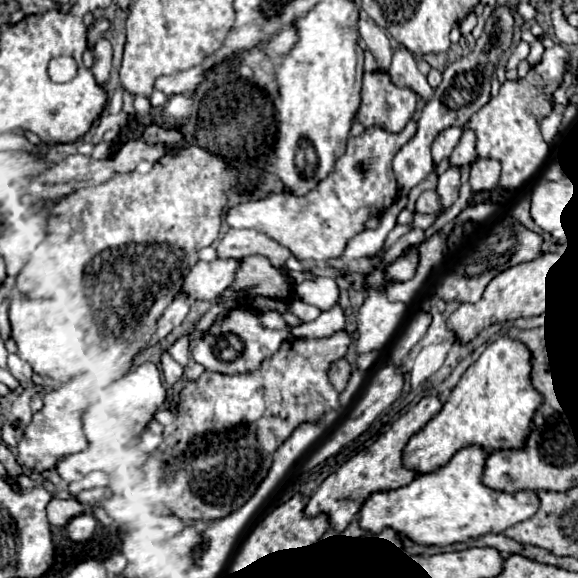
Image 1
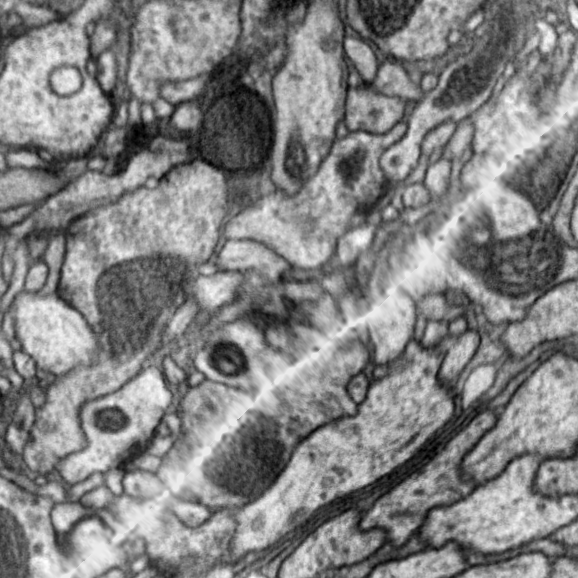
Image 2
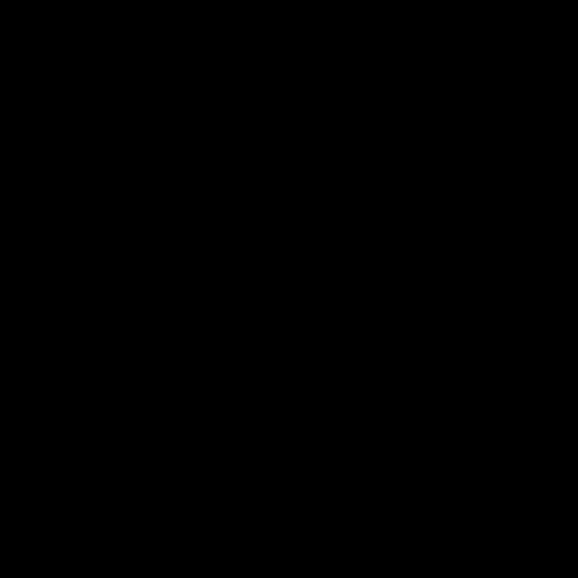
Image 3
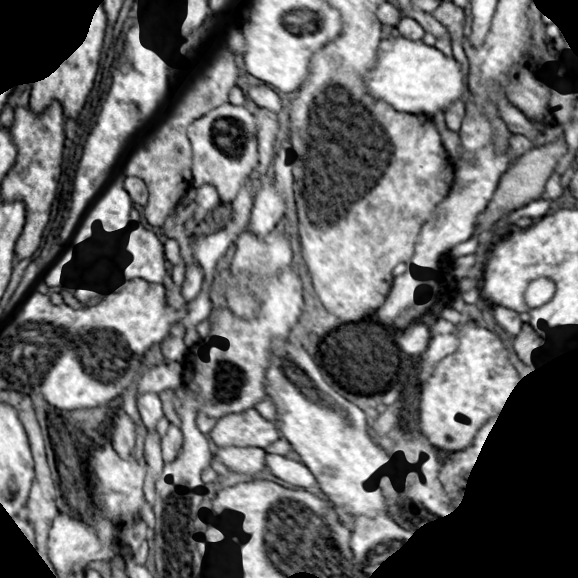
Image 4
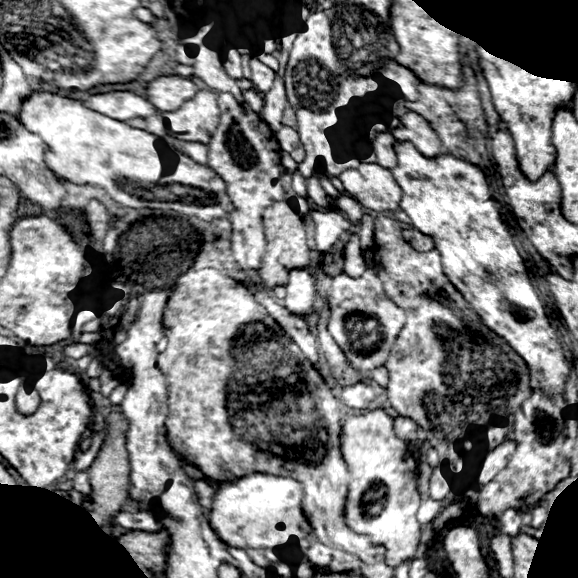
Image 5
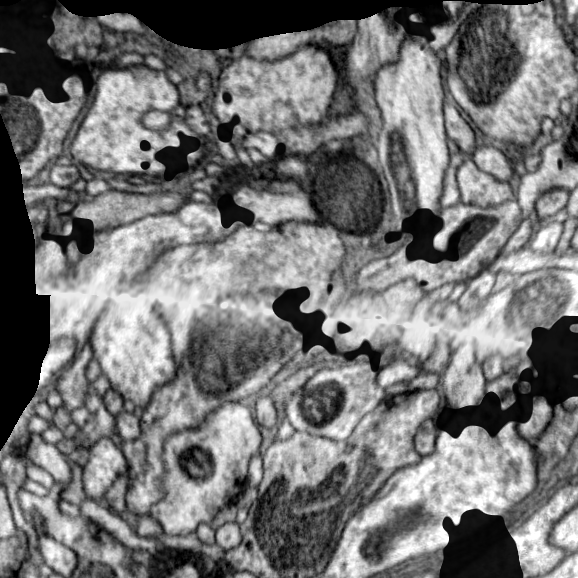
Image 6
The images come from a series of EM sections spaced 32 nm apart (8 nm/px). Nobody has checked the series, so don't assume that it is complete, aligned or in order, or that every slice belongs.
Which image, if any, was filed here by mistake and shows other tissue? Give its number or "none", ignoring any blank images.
none

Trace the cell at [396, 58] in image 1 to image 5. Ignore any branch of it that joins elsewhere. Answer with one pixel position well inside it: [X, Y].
[168, 93]

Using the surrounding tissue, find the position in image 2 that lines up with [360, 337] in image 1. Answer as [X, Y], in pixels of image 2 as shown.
[376, 348]

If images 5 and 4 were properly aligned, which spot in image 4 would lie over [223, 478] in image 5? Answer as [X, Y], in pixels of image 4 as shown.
[429, 121]

